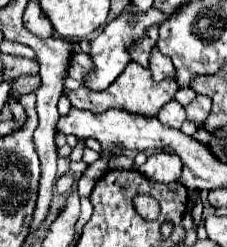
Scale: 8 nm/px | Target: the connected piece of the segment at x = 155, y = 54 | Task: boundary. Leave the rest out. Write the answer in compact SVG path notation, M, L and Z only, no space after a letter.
M154 48L150 56L150 72L156 82L162 82L164 78L176 78L174 64L170 64L170 58L164 56L158 48Z

